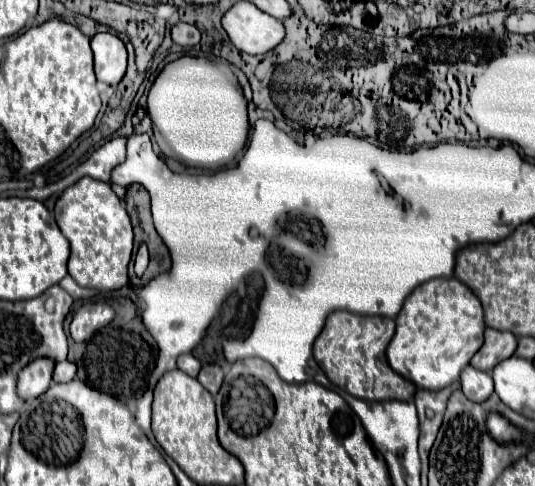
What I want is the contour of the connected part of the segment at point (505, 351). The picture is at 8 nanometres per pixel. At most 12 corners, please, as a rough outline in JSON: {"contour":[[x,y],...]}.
{"contour":[[485,328],[471,366],[491,372],[517,348],[511,332]]}

